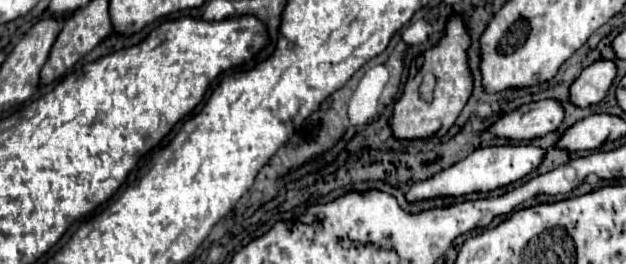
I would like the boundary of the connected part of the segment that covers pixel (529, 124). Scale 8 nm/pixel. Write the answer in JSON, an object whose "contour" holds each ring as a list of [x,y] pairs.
{"contour":[[[540,100],[524,104],[510,114],[502,114],[490,132],[500,138],[532,140],[556,132],[564,116],[564,106],[558,100]]]}

